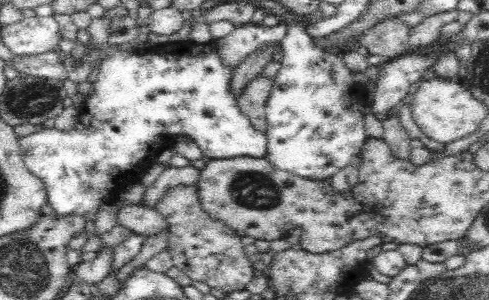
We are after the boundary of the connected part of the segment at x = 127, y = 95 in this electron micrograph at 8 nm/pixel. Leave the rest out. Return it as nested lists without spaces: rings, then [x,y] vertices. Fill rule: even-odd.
[[[179,42],[169,43],[167,45],[159,45],[158,47],[151,48],[144,54],[134,54],[132,50],[126,53],[119,53],[113,49],[113,46],[104,47],[101,50],[106,50],[111,47],[110,57],[100,64],[100,71],[96,76],[96,80],[92,82],[91,94],[86,98],[83,109],[81,110],[78,122],[74,129],[68,133],[57,131],[56,129],[44,128],[42,131],[23,135],[18,140],[20,157],[26,164],[29,172],[36,176],[43,183],[45,193],[47,193],[46,203],[55,210],[57,215],[69,214],[69,212],[77,213],[77,215],[85,215],[85,219],[95,219],[95,213],[101,204],[113,201],[116,198],[116,191],[123,189],[125,186],[130,185],[133,181],[139,180],[141,174],[155,162],[155,155],[161,150],[168,148],[171,138],[174,136],[184,136],[190,138],[197,144],[202,156],[209,158],[209,160],[217,160],[224,158],[233,158],[236,156],[249,156],[251,158],[263,158],[267,154],[267,137],[263,132],[257,132],[251,126],[251,123],[241,114],[237,106],[237,98],[228,91],[227,85],[229,84],[230,74],[232,70],[223,69],[217,49],[215,45],[197,45],[192,42]]]

